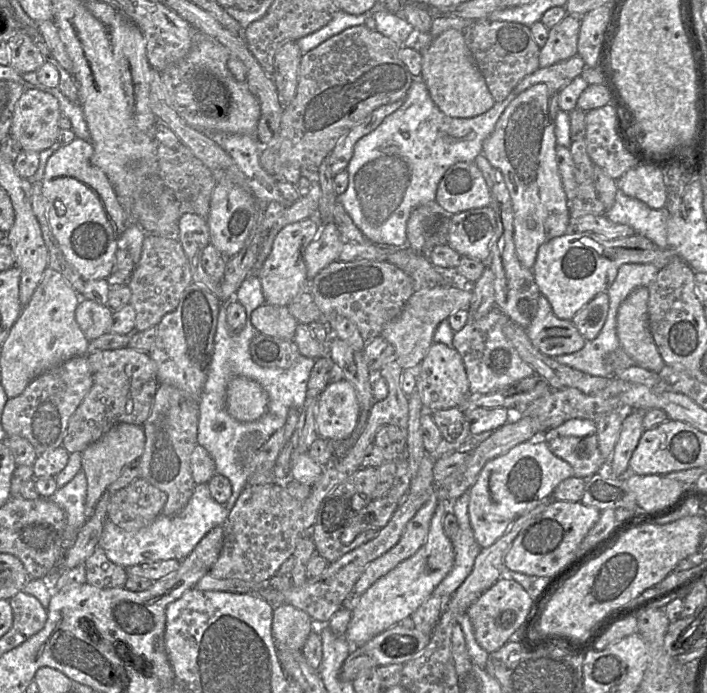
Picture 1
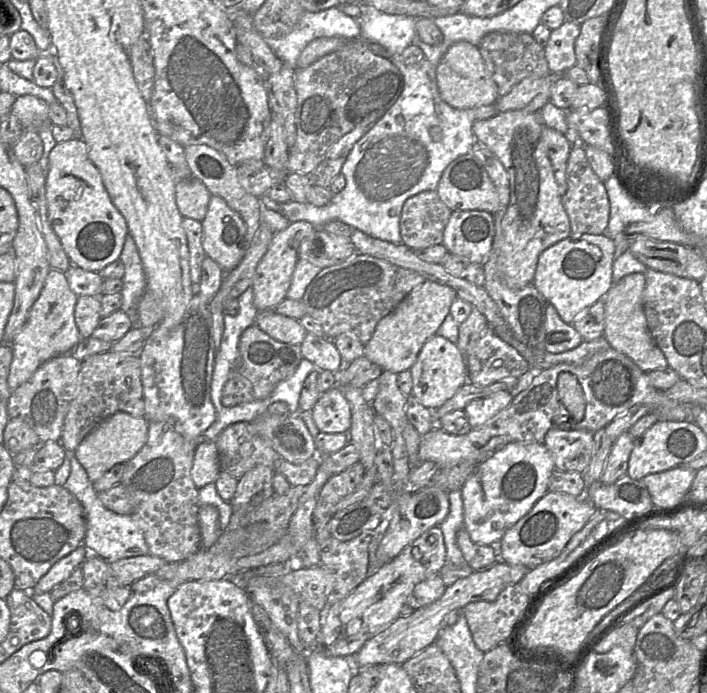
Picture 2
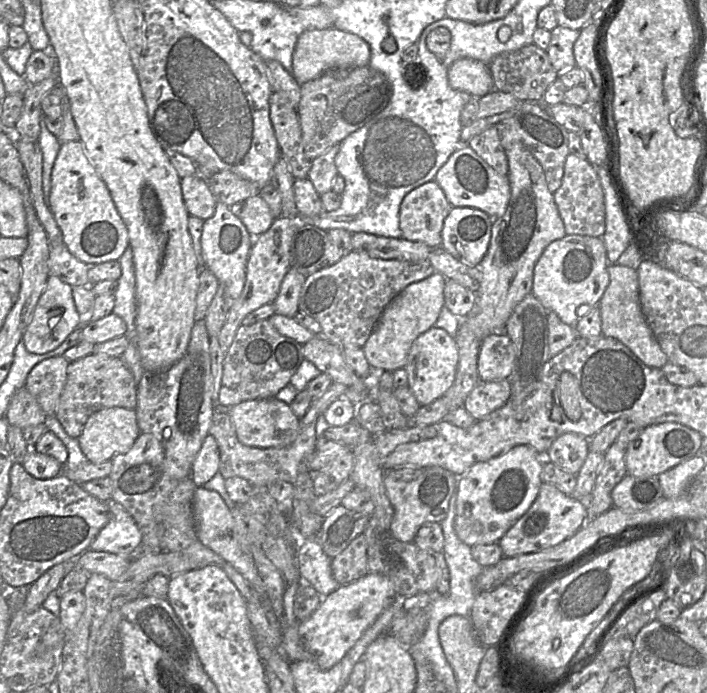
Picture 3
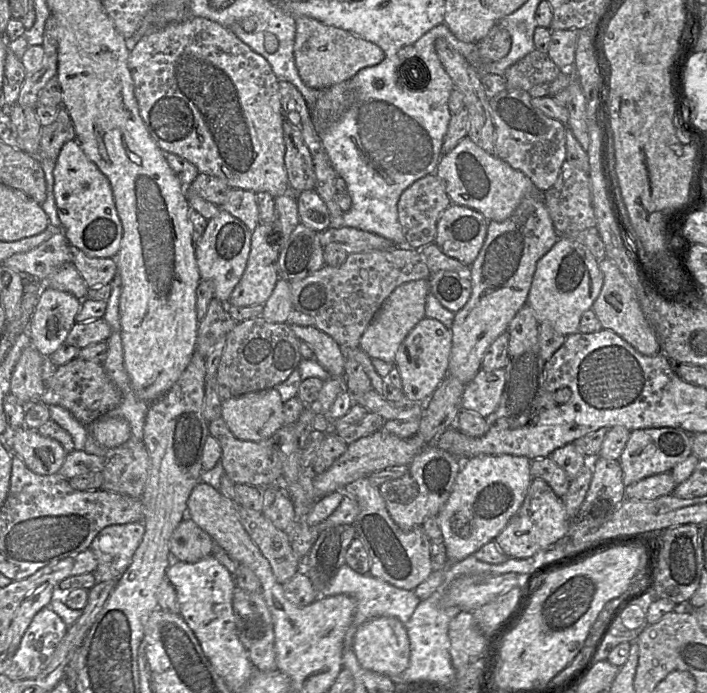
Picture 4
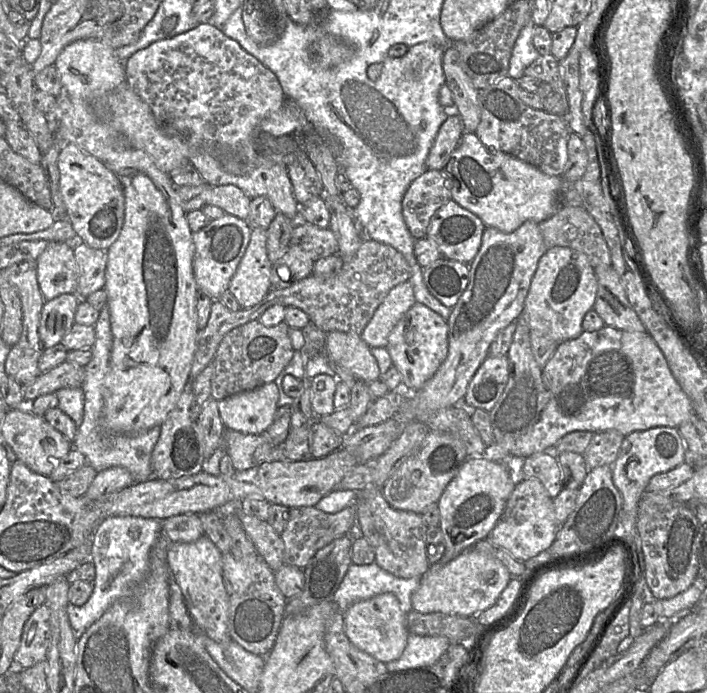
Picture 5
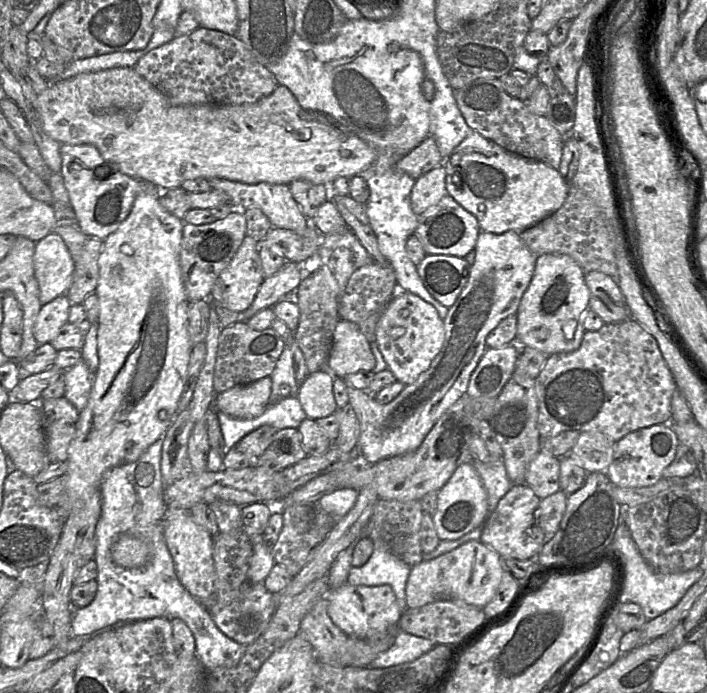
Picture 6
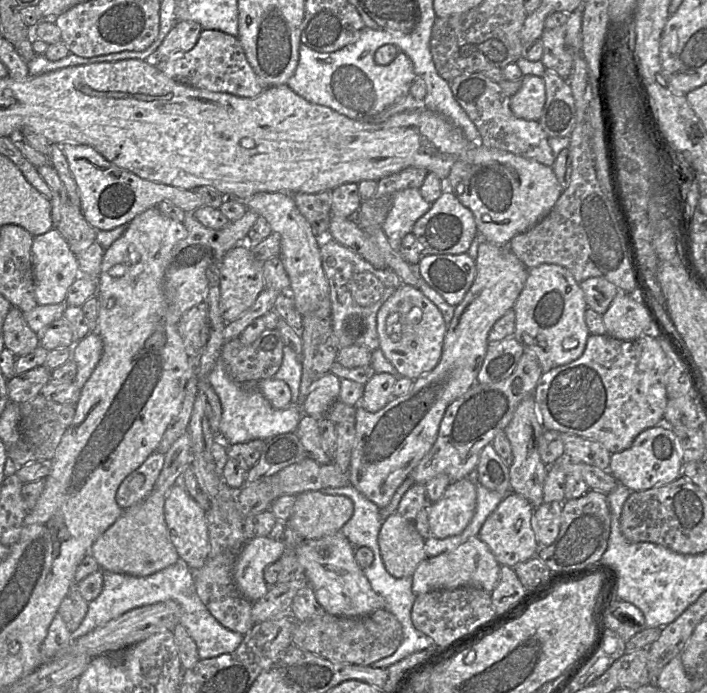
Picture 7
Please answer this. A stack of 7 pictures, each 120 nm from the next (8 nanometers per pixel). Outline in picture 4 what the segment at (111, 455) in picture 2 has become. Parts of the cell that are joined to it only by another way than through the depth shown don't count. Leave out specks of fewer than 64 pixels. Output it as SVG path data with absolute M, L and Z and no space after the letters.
M104 414L87 427L93 438L106 448L119 447L131 438L130 425L123 418Z

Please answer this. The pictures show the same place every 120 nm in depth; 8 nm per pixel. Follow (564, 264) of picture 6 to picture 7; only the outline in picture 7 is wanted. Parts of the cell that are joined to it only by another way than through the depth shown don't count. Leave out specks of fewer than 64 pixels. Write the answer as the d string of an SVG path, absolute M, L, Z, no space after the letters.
M541 264L528 270L528 277L514 307L515 330L513 337L524 351L534 353L542 373L578 359L584 352L590 332L585 322L587 309L584 292L571 272L557 264Z

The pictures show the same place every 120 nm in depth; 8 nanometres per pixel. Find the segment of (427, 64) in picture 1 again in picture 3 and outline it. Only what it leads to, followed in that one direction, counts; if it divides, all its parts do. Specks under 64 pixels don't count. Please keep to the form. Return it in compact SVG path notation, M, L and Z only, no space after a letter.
M461 58L448 67L448 81L452 89L481 98L494 90L489 67L481 61Z

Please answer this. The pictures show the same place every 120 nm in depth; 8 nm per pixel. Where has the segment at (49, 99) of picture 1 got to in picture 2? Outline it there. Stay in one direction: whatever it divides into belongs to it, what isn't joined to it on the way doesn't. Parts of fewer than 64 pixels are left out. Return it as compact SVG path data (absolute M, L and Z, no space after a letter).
M34 95L18 96L10 113L18 118L23 129L38 130L50 124L49 104Z

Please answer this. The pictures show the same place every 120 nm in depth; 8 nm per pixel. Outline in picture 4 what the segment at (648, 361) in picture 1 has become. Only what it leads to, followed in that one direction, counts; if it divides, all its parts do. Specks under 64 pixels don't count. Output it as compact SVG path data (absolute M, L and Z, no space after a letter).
M606 257L599 260L599 269L603 274L604 282L591 309L596 314L602 328L615 332L643 355L652 356L661 352L655 331L642 312L636 292L617 265Z

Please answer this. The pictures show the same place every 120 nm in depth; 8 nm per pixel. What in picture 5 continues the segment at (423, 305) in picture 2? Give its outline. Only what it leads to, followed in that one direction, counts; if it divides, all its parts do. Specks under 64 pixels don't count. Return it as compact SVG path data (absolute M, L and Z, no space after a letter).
M406 281L392 288L363 330L363 341L370 348L385 348L392 329L415 303L410 282Z

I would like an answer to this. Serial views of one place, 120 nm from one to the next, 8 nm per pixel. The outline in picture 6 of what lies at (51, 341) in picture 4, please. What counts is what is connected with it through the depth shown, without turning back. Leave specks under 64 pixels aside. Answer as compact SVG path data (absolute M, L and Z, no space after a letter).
M65 294L42 305L34 325L34 337L38 344L50 343L60 328L68 323L70 306Z

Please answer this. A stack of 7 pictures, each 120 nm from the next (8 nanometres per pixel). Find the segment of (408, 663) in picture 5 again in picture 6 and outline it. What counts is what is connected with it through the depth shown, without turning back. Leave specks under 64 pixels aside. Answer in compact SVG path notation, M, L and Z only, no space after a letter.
M398 627L394 644L387 651L380 653L369 667L383 669L411 662L434 646L433 641L406 633Z

